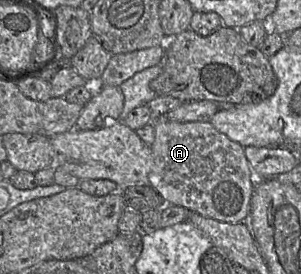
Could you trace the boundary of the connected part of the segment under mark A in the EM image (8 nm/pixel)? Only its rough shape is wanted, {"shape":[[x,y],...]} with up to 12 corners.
{"shape":[[155,116],[147,183],[238,224],[256,177],[210,122]]}

